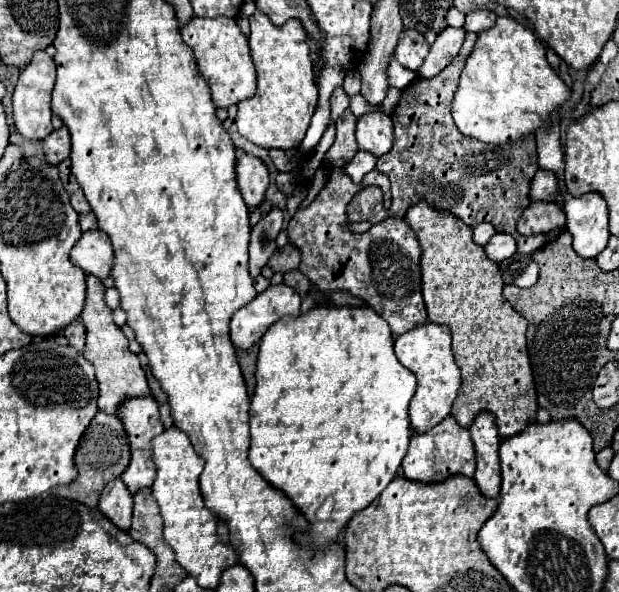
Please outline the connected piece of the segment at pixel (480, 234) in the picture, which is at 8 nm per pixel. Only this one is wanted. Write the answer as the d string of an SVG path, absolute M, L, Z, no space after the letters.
M480 223L478 227L474 227L474 243L486 245L494 233L496 231L494 231L494 227L490 223Z

